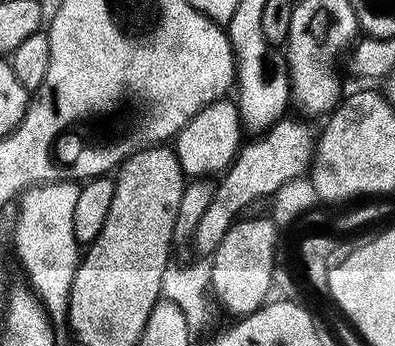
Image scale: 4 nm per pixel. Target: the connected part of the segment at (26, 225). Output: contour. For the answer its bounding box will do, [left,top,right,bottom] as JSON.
[16,180,82,322]

